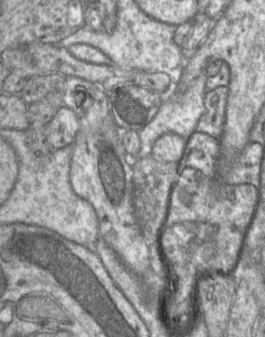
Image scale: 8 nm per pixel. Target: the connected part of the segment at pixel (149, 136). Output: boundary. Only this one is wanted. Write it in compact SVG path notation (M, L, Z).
M204 71L191 82L185 92L176 93L163 101L154 118L138 132L145 157L151 156L153 144L162 135L175 133L187 141L195 132L205 110L207 79L208 76Z

